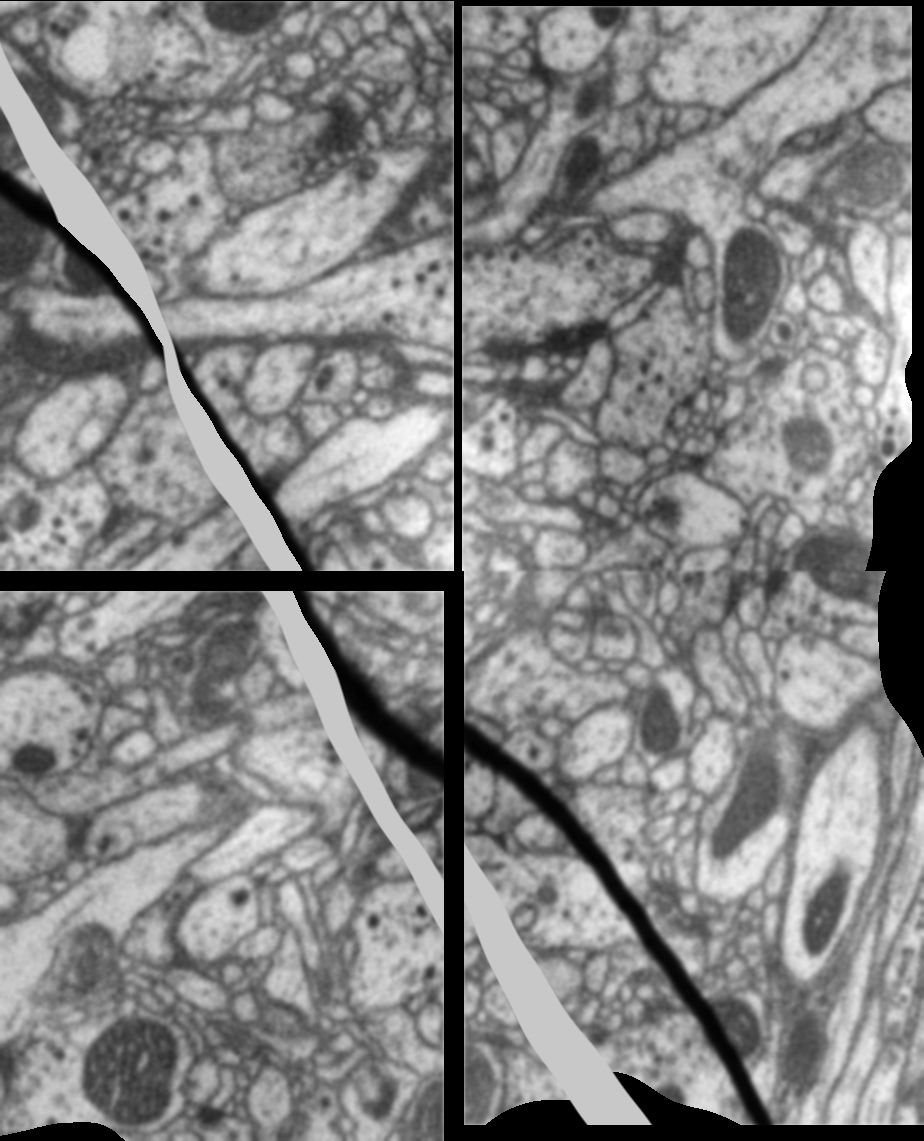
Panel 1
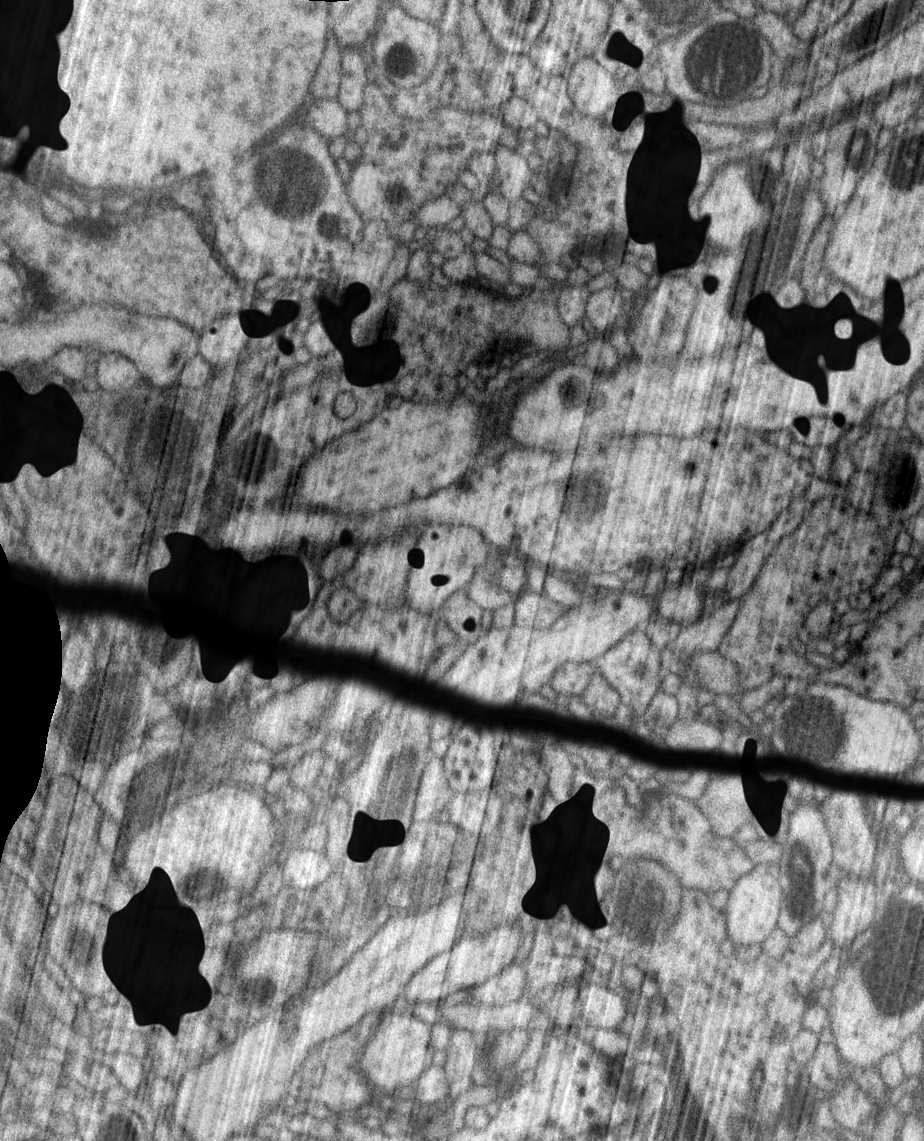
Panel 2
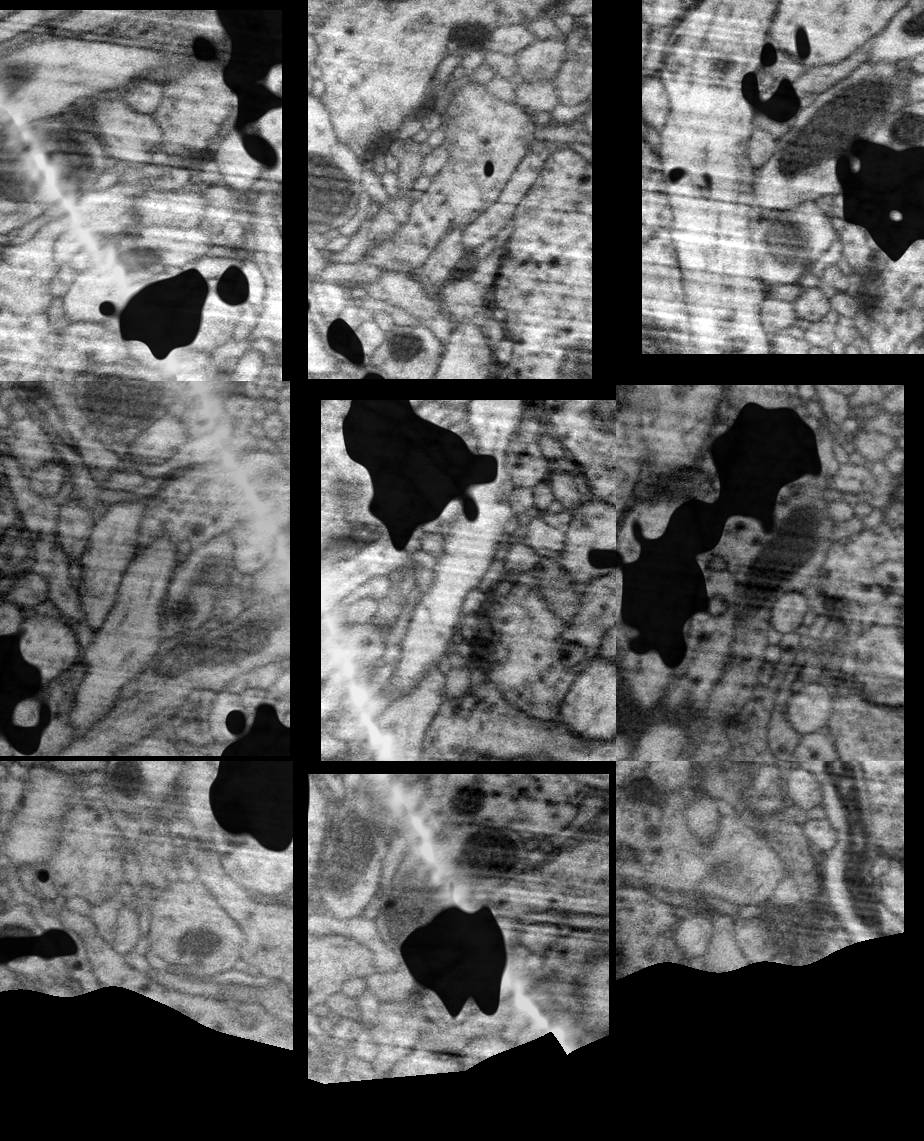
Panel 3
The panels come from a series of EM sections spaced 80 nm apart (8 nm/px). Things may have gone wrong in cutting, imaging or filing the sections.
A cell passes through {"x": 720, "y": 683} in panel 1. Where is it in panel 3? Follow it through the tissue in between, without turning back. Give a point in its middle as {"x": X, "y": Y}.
{"x": 184, "y": 210}

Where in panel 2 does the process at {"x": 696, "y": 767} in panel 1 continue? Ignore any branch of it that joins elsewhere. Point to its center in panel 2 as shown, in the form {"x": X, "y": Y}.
{"x": 854, "y": 912}

